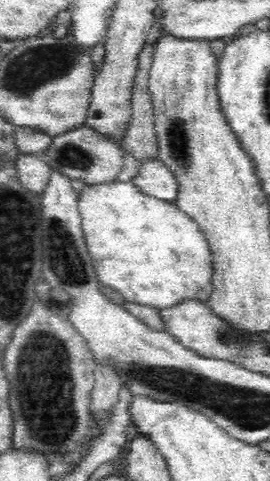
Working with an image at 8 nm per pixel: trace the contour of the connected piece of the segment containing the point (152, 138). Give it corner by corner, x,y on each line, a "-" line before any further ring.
146,45
139,54
132,98
133,118
123,143
123,149
136,159
151,159
157,156
158,150
157,135
153,129
152,96
148,86
154,48
154,45

